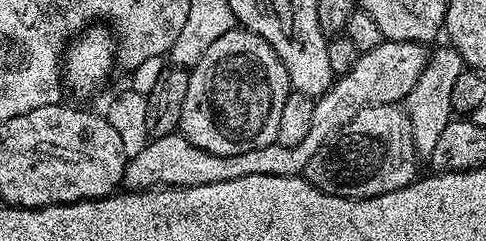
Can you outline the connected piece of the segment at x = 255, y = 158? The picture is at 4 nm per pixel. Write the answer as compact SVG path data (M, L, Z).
M384 40L383 43L373 46L373 50L360 52L353 70L338 77L327 93L315 100L309 134L305 134L305 139L292 148L274 143L269 146L261 146L261 150L245 150L245 154L222 156L221 154L209 154L209 150L201 150L197 146L193 146L193 142L189 142L178 131L169 133L167 137L148 139L143 149L132 155L124 166L122 187L133 192L141 192L160 186L165 188L209 186L213 182L233 182L233 178L249 178L253 174L297 176L306 173L309 158L313 158L313 154L317 154L317 150L321 150L321 146L325 146L325 142L331 139L335 133L342 130L349 122L353 122L353 118L357 118L357 114L361 114L361 110L365 110L369 106L399 104L406 101L409 90L413 90L413 86L417 86L417 78L421 78L421 70L425 70L428 55L428 49L424 45L400 40Z

